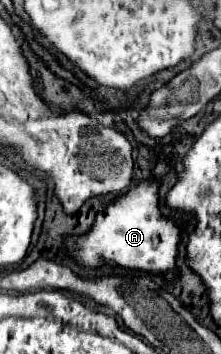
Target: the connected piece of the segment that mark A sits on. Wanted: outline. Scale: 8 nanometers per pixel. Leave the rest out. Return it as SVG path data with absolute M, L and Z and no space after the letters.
M141 182L127 196L119 198L113 206L107 206L95 218L95 224L87 234L65 240L69 254L85 266L119 264L131 270L161 272L167 280L173 280L177 272L175 254L179 244L179 226L159 214L157 188L157 182Z

